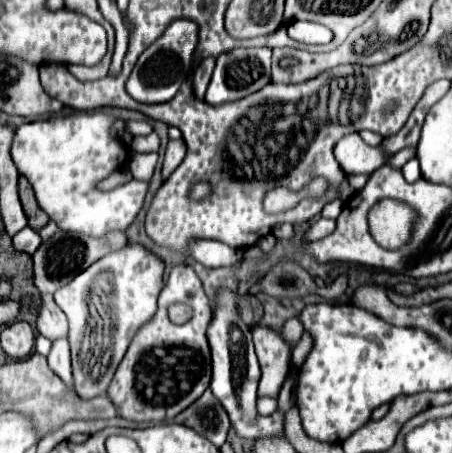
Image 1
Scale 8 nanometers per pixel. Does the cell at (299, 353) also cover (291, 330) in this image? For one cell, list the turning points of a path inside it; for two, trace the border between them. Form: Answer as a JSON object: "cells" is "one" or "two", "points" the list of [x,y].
{"cells":"two","points":[[291,352],[294,351],[296,345],[300,342],[303,331]]}

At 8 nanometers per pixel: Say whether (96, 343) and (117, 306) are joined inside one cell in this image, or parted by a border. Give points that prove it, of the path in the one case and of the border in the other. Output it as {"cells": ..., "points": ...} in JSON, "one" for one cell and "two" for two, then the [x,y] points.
{"cells":"one","points":[[103,344],[106,319]]}

